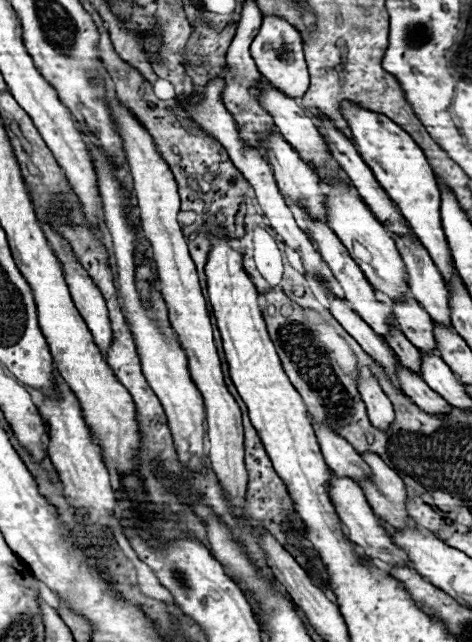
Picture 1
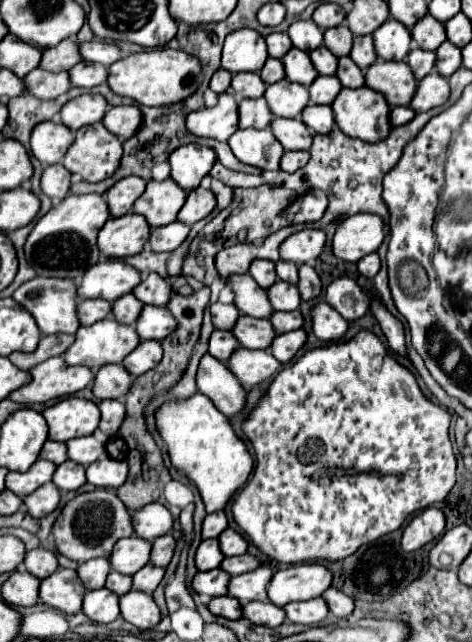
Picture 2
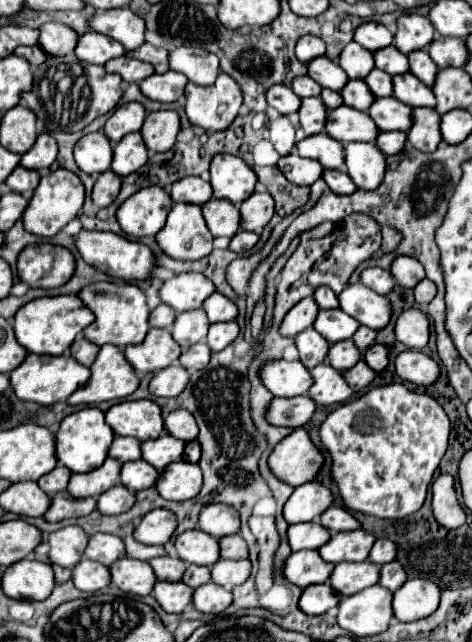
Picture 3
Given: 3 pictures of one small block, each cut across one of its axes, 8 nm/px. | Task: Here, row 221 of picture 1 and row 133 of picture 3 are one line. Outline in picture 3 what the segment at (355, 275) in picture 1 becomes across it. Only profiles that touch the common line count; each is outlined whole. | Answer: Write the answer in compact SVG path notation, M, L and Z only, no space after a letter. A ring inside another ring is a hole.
M316 96L312 98L302 98L298 116L300 116L300 128L306 132L306 136L320 134L324 132L324 122L326 122L326 106L322 100Z

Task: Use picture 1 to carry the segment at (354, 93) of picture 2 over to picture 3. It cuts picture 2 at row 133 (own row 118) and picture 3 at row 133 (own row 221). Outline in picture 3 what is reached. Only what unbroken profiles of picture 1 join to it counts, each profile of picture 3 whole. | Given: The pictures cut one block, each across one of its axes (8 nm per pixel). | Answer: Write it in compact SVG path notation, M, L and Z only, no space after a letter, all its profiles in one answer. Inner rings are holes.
M412 108L412 126L406 138L420 152L434 152L442 140L440 114L434 108Z

